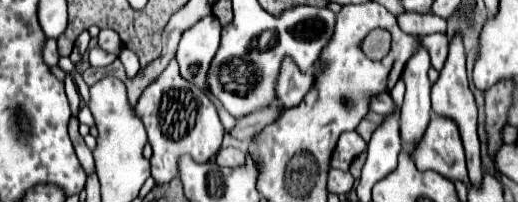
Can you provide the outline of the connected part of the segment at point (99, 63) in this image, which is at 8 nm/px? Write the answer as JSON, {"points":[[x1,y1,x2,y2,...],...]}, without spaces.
{"points":[[95,47,95,49,91,49,91,53,89,53,91,67,107,67,107,65,111,65,115,59,117,59,117,55,107,53,107,51,103,51,101,47]]}

